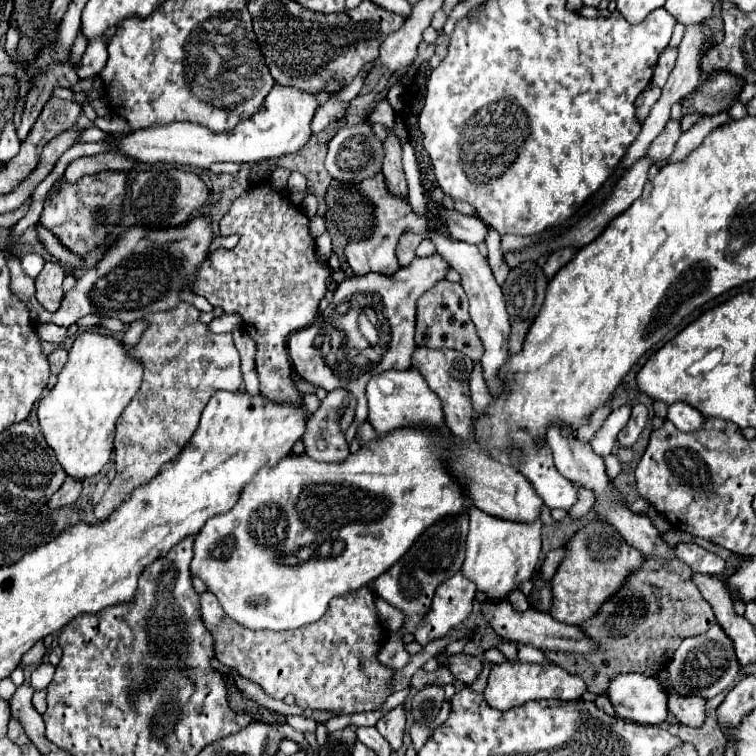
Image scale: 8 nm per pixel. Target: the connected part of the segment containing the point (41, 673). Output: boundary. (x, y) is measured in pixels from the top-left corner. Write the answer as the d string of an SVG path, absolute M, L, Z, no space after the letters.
M42 663L34 669L32 673L32 679L30 679L30 685L38 691L38 689L44 689L50 681L52 681L52 675L54 675L54 667L50 663Z

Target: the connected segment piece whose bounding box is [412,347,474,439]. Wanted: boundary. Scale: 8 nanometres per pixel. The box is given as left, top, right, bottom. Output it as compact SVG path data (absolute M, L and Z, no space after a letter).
M416 347L412 355L412 369L420 371L420 375L426 379L428 387L440 397L442 409L444 409L444 423L454 435L470 435L470 421L474 417L472 401L470 401L470 389L468 389L468 373L472 371L472 361L462 355L462 351L454 349L428 349L428 347Z

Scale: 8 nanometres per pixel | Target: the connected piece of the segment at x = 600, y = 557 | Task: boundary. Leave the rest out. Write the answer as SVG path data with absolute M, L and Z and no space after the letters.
M588 521L588 525L566 543L566 549L568 553L552 577L554 597L550 615L556 621L576 627L596 617L602 605L612 599L644 563L640 551L634 551L634 547L630 547L612 527L598 521Z

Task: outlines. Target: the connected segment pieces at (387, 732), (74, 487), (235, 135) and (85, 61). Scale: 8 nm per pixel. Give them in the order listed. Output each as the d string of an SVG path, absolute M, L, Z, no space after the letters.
M404 705L388 711L378 723L376 723L376 729L390 741L392 745L392 751L398 751L402 747L402 737L406 733L406 727L408 727L408 709Z
M66 477L64 485L50 497L48 505L52 505L52 507L62 507L62 505L66 505L66 503L74 503L74 501L78 499L80 491L82 491L82 481L74 479L74 477L72 477L72 479Z
M278 87L266 97L258 115L254 119L238 123L234 131L216 133L198 123L176 121L170 125L152 125L126 135L106 135L108 151L120 153L138 163L172 163L172 165L194 165L210 167L212 163L234 161L234 163L260 163L266 159L276 159L302 149L310 137L310 121L318 109L318 99L314 95L302 95L292 87Z
M94 39L94 43L88 43L86 53L76 67L76 73L84 79L86 77L96 77L106 67L106 59L108 59L106 43L102 39Z

